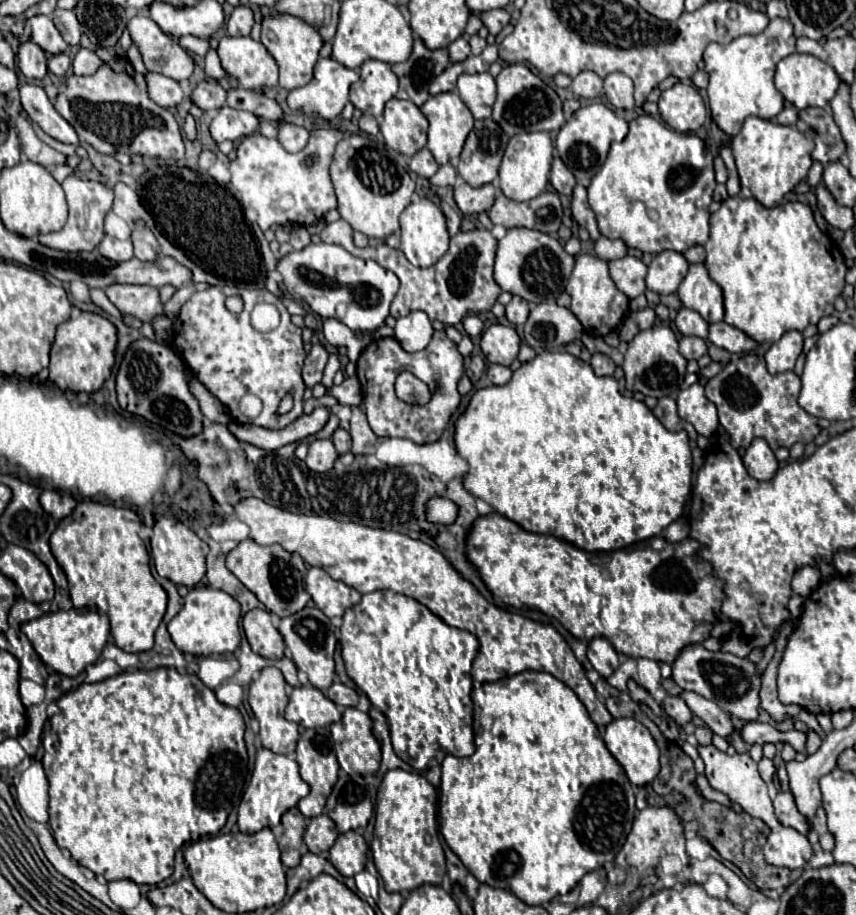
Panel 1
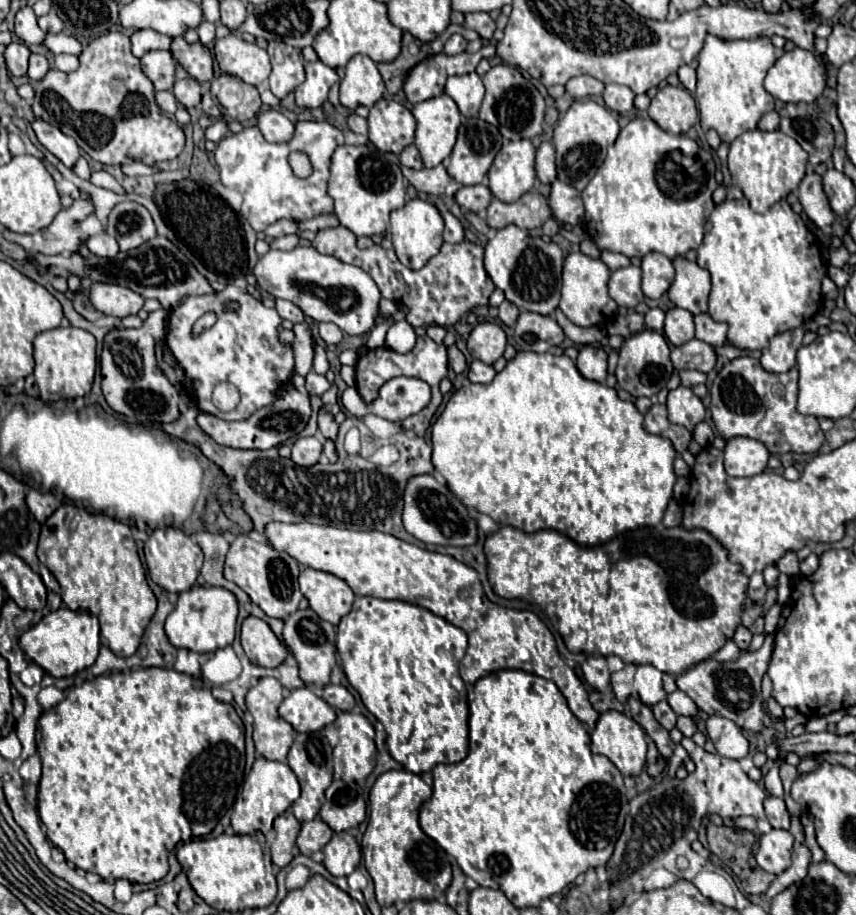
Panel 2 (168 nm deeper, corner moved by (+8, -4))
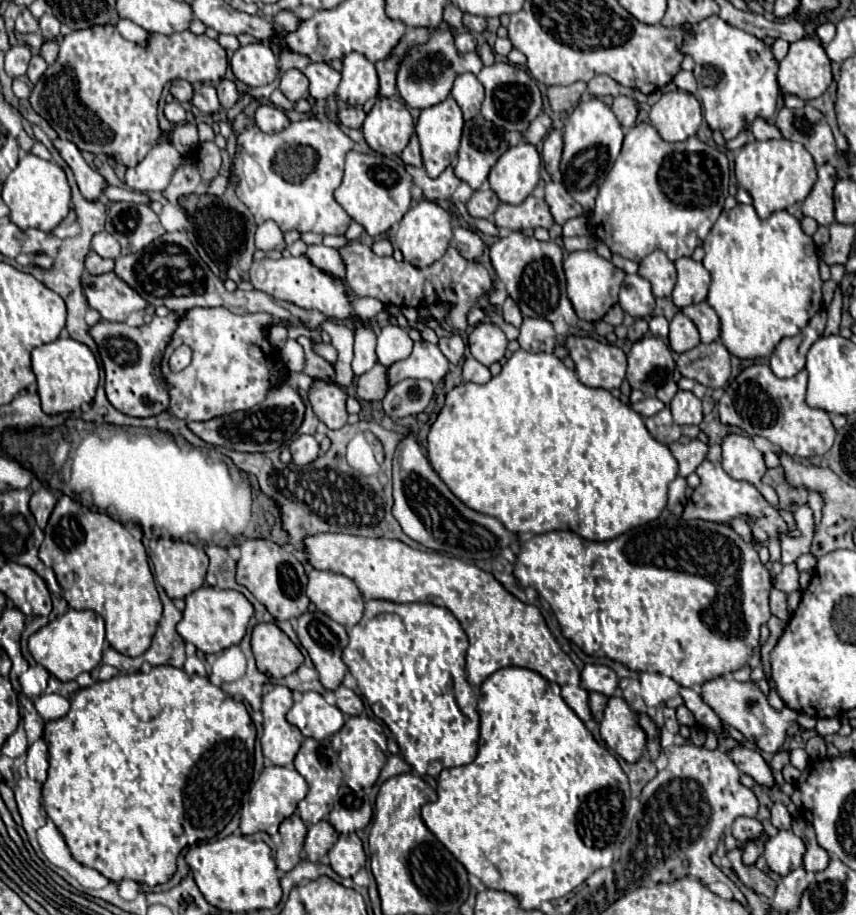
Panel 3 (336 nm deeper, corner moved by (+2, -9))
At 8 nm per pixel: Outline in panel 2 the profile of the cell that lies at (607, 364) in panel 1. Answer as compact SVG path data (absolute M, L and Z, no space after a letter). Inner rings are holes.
M595 345L579 347L579 357L577 357L575 365L585 379L605 383L605 379L607 379L607 353L601 347L595 347Z

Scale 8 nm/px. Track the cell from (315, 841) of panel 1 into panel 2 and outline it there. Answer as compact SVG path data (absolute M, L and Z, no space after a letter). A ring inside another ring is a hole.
M315 817L313 821L301 823L301 831L299 831L299 837L297 837L297 847L303 855L309 857L311 853L321 851L331 837L333 837L331 827L321 817Z

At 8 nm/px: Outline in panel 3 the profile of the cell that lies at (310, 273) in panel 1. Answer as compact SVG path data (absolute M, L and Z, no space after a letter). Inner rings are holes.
M283 256L279 260L269 260L269 258L255 260L249 270L249 276L251 276L251 284L255 290L267 292L273 298L287 300L305 310L317 310L325 318L335 318L339 322L345 322L345 320L367 322L367 320L375 318L379 310L385 308L377 298L355 294L347 280L335 278L335 276L323 272L321 268L313 266L307 256L297 256L297 258Z

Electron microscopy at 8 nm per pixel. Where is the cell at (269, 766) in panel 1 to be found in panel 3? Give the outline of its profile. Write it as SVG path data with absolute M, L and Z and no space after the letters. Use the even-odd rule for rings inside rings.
M267 766L259 780L255 781L250 790L243 796L240 810L240 825L243 834L255 834L255 832L267 832L267 834L277 834L279 824L289 818L297 804L305 798L309 786L305 784L303 776L295 768L287 766Z

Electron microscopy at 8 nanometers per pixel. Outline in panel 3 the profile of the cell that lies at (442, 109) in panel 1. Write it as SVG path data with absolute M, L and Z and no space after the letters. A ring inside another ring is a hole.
M451 96L445 98L441 104L421 110L421 116L417 120L417 138L421 142L423 164L431 178L437 178L447 166L451 166L455 162L457 150L459 150L459 140L461 140L461 130L463 130L461 108L457 106L457 102Z

